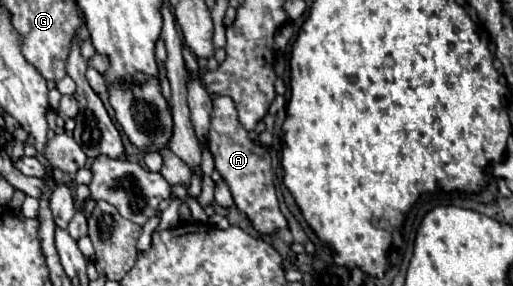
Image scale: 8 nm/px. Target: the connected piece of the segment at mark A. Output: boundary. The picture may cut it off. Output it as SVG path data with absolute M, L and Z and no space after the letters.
M218 96L214 100L214 110L212 110L212 120L210 120L210 152L216 162L216 170L222 174L224 182L228 184L234 204L240 212L248 216L252 226L260 234L276 234L282 228L288 228L286 218L280 212L278 198L276 198L276 188L274 188L274 176L272 176L272 166L270 166L270 154L268 148L260 146L252 138L248 138L248 130L242 128L238 122L238 112L234 106L234 100L228 96Z

